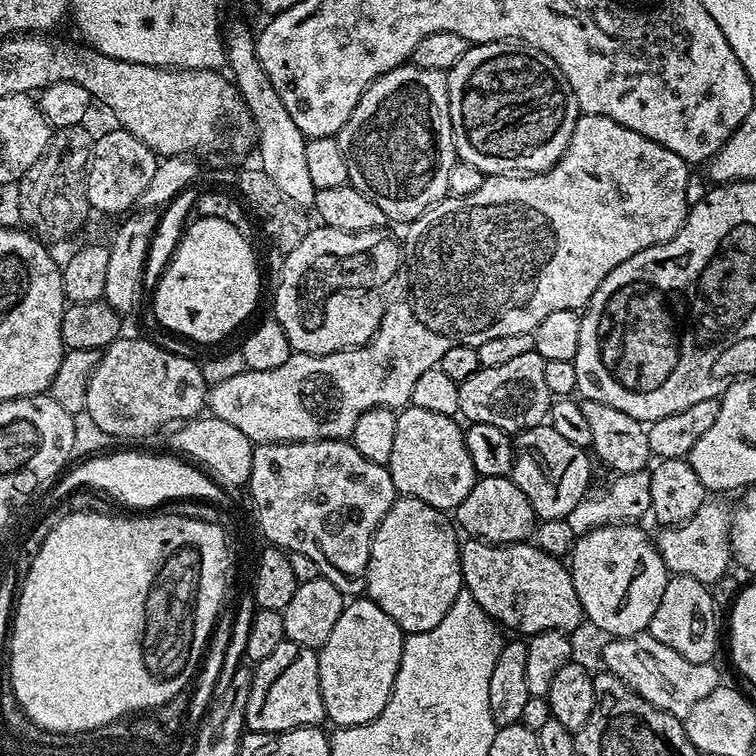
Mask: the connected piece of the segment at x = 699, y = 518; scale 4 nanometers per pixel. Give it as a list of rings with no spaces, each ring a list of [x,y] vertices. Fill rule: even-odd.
[[[706,502],[690,518],[681,524],[664,526],[659,529],[660,537],[654,543],[660,552],[662,562],[669,573],[678,576],[689,576],[698,582],[712,586],[728,572],[728,564],[733,563],[732,545],[730,543],[730,512],[720,504]]]

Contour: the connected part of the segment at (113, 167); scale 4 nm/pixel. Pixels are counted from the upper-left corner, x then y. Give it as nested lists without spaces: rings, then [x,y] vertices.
[[[119,126],[113,129],[113,132],[104,132],[95,137],[92,157],[88,160],[88,207],[93,213],[105,212],[108,216],[116,216],[119,212],[131,213],[143,201],[144,191],[146,186],[150,186],[150,178],[154,178],[154,170],[158,163],[156,153],[148,149],[146,142],[138,142],[134,134]]]

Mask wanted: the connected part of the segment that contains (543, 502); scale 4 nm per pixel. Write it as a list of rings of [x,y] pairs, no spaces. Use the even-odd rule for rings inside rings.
[[[545,422],[528,428],[515,437],[510,478],[518,486],[518,490],[526,494],[530,506],[541,521],[563,520],[572,513],[574,506],[578,506],[578,502],[582,502],[589,495],[588,483],[592,480],[593,461],[590,456],[588,461],[588,456],[589,453],[585,449],[574,446],[574,442],[562,438],[562,434],[558,434],[558,430],[554,430],[551,423]]]

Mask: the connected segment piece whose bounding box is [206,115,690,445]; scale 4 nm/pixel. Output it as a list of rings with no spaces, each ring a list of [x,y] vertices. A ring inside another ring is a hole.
[[[581,115],[574,126],[574,134],[570,138],[567,150],[564,151],[564,156],[552,168],[547,168],[545,172],[531,174],[488,176],[482,182],[482,186],[478,186],[478,190],[474,190],[466,197],[449,195],[440,203],[435,204],[433,208],[426,209],[417,220],[407,225],[406,272],[408,268],[408,276],[412,279],[412,289],[408,292],[408,300],[396,300],[393,304],[391,301],[385,307],[382,322],[376,333],[372,335],[370,343],[325,356],[311,356],[305,352],[298,352],[274,370],[258,370],[257,372],[245,370],[240,374],[234,374],[232,378],[226,378],[209,387],[207,407],[211,415],[222,418],[222,422],[230,422],[230,426],[234,426],[237,430],[242,430],[242,434],[246,434],[246,438],[250,438],[253,445],[289,444],[307,440],[339,440],[351,437],[358,418],[366,410],[371,408],[403,409],[414,394],[414,382],[418,382],[418,378],[421,374],[426,374],[426,370],[437,367],[442,354],[446,354],[446,350],[451,350],[453,346],[466,346],[467,344],[477,349],[482,342],[490,338],[502,338],[502,334],[535,333],[542,318],[546,318],[546,314],[554,314],[554,310],[566,310],[567,308],[583,309],[588,299],[594,294],[594,290],[598,290],[598,286],[606,278],[606,274],[622,266],[626,258],[634,258],[634,254],[674,238],[674,234],[678,234],[678,230],[684,225],[684,219],[688,217],[686,184],[689,173],[688,161],[678,158],[674,150],[666,150],[666,146],[658,146],[658,142],[605,116]]]

